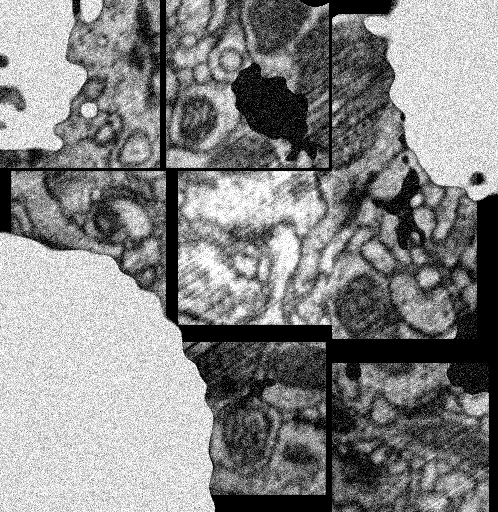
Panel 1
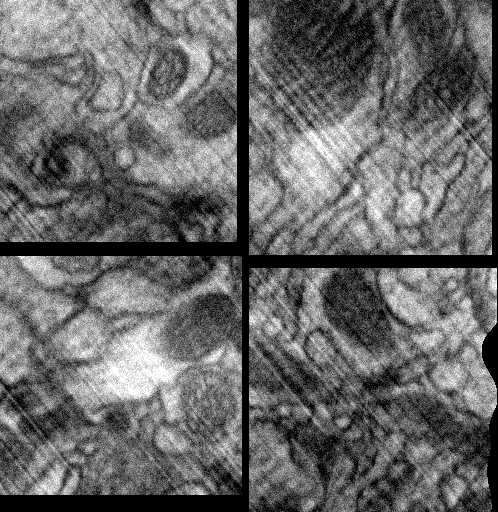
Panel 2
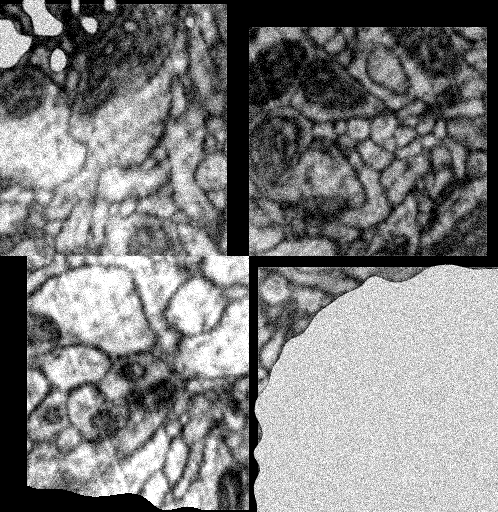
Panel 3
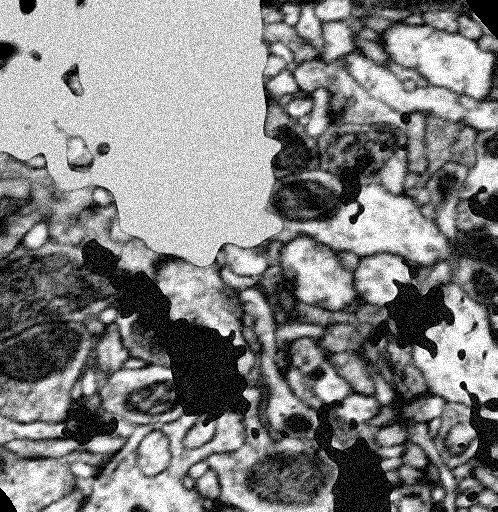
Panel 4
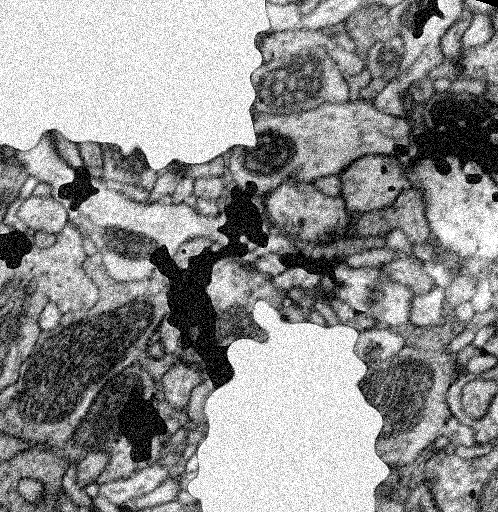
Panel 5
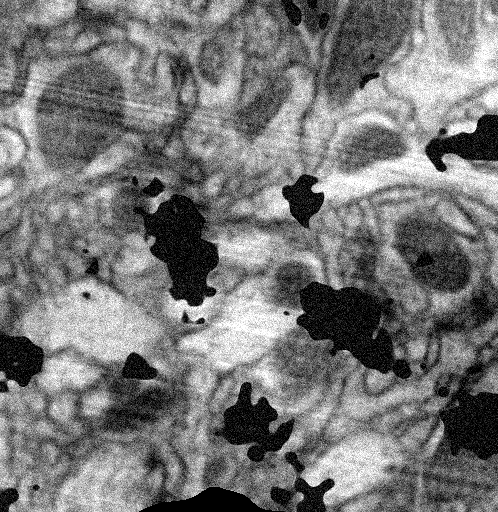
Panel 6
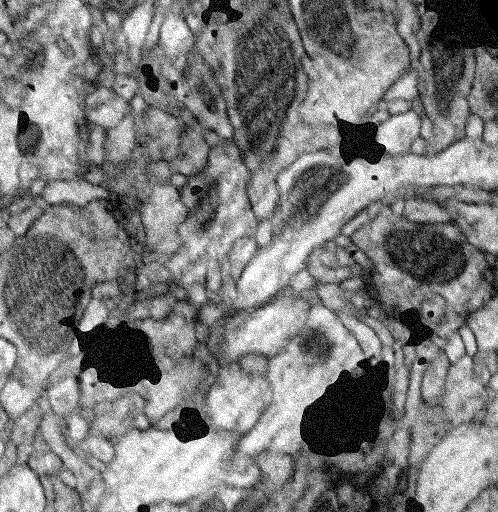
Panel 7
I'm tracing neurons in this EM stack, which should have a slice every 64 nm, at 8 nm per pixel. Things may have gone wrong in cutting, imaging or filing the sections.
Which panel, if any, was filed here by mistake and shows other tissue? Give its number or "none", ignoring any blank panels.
none

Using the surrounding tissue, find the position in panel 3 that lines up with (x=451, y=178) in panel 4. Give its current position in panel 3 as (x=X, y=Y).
(x=237, y=420)

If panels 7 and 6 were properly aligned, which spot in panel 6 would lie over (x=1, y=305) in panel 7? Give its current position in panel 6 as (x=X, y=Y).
(x=33, y=105)

